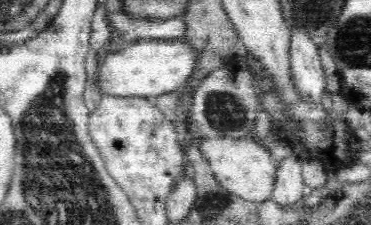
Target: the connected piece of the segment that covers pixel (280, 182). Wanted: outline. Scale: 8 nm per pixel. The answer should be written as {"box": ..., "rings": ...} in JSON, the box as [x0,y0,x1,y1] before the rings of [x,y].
{"box":[270,154,308,207],"rings":[[[295,154],[285,157],[279,162],[277,181],[270,199],[279,207],[289,207],[297,203],[308,191],[302,176],[302,159]]]}

